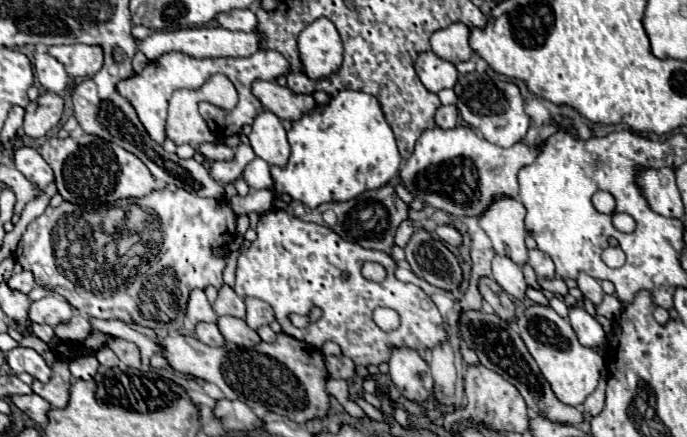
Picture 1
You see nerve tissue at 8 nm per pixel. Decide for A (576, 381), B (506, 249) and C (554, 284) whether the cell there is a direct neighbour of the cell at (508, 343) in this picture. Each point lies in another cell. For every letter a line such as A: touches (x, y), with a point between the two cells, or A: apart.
A: touches (540, 371)
B: apart
C: apart

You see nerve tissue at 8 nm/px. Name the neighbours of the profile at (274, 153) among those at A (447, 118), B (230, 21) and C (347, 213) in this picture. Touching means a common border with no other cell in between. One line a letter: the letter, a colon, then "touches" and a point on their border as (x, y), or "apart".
A: apart
B: apart
C: apart

